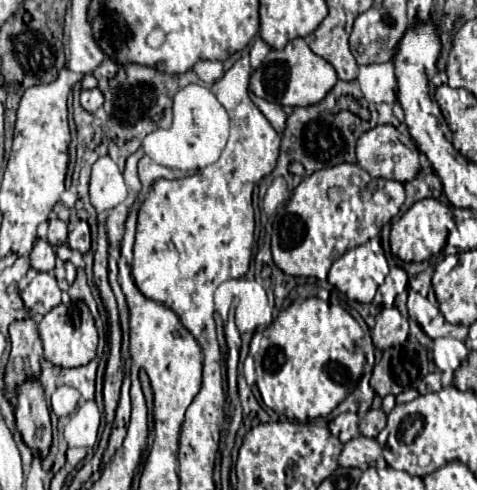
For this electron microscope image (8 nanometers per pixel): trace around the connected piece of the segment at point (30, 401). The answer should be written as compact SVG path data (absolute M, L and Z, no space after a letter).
M28 379L24 385L20 385L14 415L16 431L22 435L22 441L32 449L34 455L40 453L40 459L44 459L52 443L52 431L44 391L36 379Z

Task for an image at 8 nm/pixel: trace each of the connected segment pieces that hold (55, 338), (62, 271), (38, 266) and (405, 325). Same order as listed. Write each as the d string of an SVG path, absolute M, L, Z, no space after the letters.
M82 301L70 305L56 305L54 309L50 309L38 325L38 335L42 341L43 357L58 367L80 367L96 357L98 333L90 309Z
M66 261L62 267L57 268L56 278L57 280L65 279L71 285L76 279L76 271L76 267L70 261Z
M38 239L30 253L30 267L36 271L50 273L54 271L54 261L56 261L56 253L50 247L50 243L46 239Z
M395 306L383 308L375 317L372 341L378 349L402 345L409 334L409 323Z

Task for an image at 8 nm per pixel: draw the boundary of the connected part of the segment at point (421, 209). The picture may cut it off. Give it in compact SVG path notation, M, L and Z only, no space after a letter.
M422 199L414 203L398 221L392 223L390 231L390 249L396 257L408 263L420 263L434 255L438 255L447 242L448 229L456 227L455 217L451 208L438 199Z

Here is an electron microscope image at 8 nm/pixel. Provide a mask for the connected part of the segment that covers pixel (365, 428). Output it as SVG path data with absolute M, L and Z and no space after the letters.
M370 409L360 419L360 433L364 437L376 437L386 427L386 413L382 409Z

